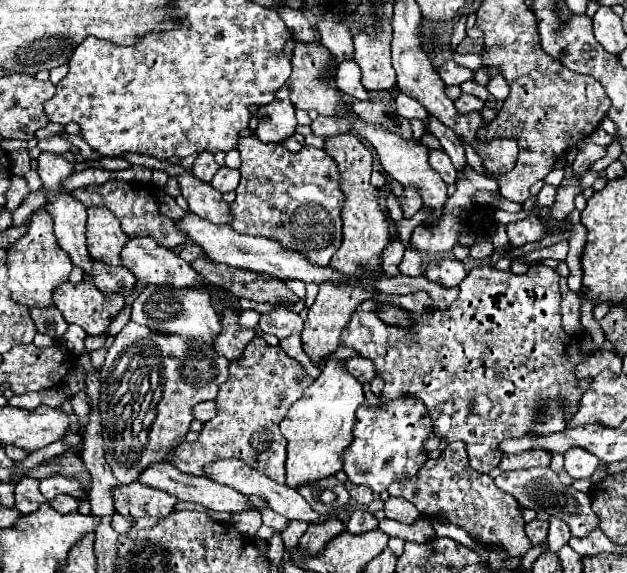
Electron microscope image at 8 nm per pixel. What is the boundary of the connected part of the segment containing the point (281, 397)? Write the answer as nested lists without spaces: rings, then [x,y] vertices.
[[[255,336],[247,344],[247,348],[243,350],[241,360],[233,360],[229,366],[229,380],[219,388],[219,394],[215,398],[219,414],[213,420],[205,422],[203,430],[199,432],[197,442],[193,442],[193,444],[183,442],[181,446],[177,446],[169,454],[167,460],[185,474],[201,476],[203,474],[201,468],[209,462],[215,462],[221,458],[239,458],[239,460],[247,462],[251,468],[265,472],[275,482],[285,484],[285,446],[287,446],[287,440],[279,432],[279,424],[285,418],[291,404],[303,396],[303,390],[311,382],[313,382],[313,378],[305,372],[305,368],[297,360],[289,358],[281,346],[269,346],[261,336]]]

